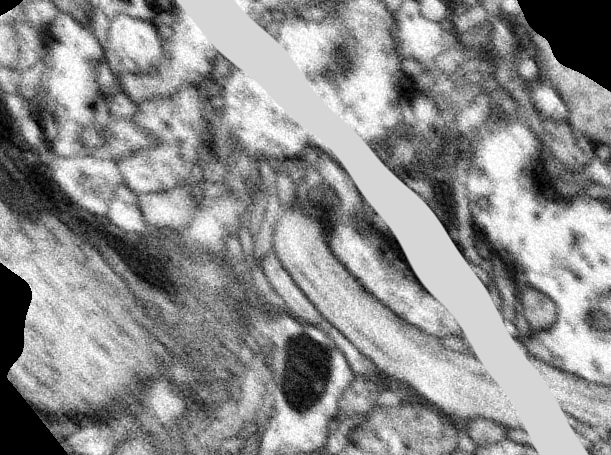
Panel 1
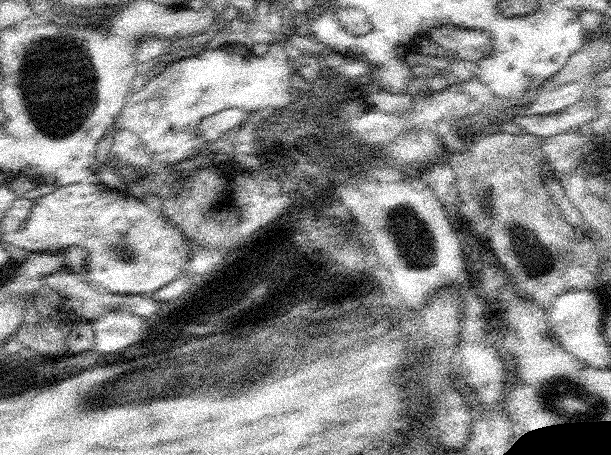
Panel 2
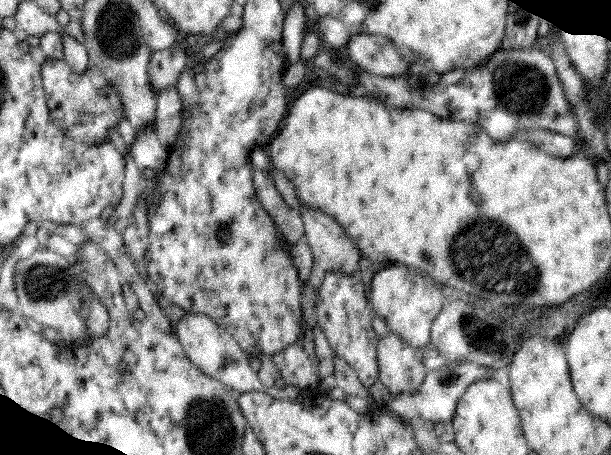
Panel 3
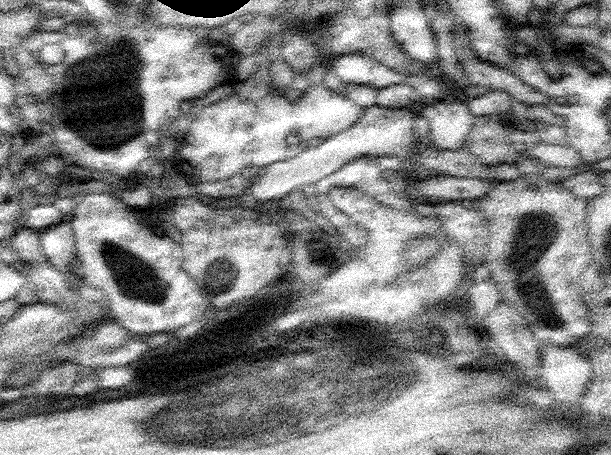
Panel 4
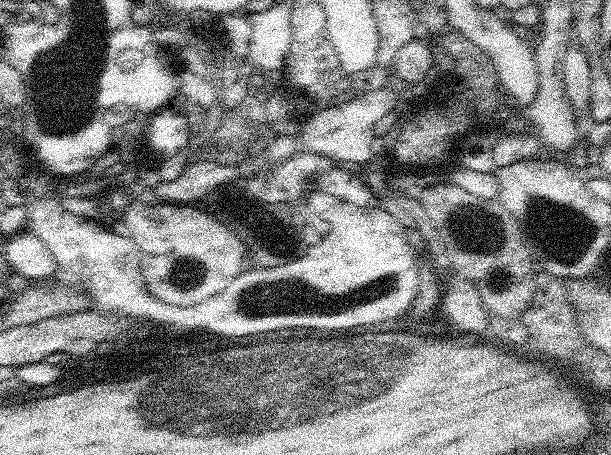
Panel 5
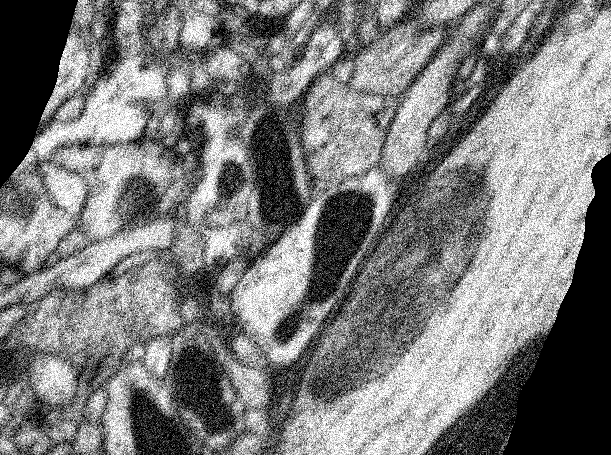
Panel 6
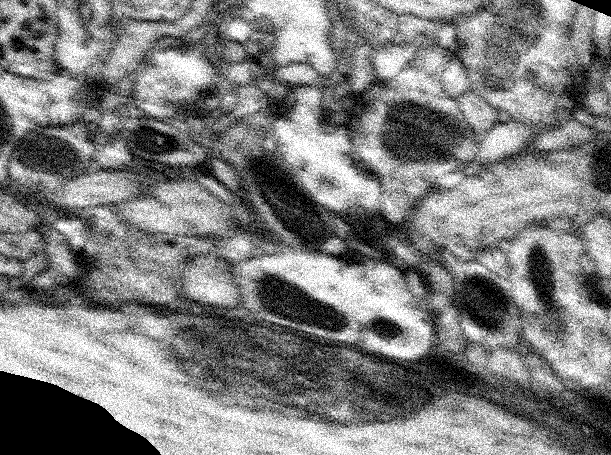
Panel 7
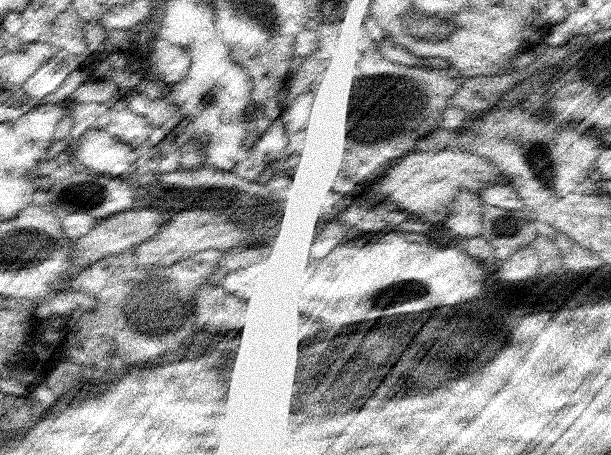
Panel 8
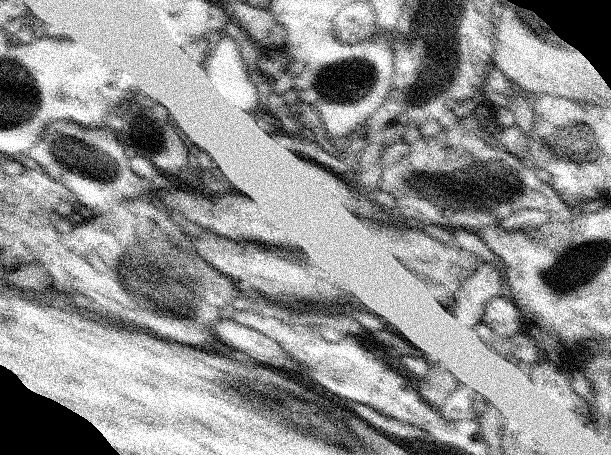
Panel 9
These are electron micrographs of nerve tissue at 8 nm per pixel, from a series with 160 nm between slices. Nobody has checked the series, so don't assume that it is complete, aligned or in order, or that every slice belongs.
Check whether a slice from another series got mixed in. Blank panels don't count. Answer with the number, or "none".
3

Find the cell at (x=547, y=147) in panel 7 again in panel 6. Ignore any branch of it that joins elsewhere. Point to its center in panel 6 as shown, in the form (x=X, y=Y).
(x=3, y=324)

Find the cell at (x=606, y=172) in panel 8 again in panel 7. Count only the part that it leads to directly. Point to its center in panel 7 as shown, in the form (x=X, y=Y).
(x=602, y=241)

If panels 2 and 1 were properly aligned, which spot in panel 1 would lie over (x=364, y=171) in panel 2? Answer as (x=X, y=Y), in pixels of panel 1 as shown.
(x=324, y=302)

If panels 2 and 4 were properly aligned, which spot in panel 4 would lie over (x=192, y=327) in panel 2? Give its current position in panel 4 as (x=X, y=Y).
(x=209, y=369)

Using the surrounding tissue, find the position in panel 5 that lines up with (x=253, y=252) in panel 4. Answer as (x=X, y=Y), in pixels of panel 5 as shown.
(x=218, y=251)

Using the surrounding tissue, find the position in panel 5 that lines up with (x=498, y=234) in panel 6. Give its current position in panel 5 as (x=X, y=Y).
(x=217, y=445)

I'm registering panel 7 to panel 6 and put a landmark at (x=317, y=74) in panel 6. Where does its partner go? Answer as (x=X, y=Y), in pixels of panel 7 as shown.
(x=192, y=160)

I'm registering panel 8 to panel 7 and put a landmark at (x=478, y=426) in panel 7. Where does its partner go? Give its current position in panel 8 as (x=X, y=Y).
(x=548, y=351)

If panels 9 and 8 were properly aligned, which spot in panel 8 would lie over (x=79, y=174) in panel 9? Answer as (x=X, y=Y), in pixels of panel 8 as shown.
(x=38, y=274)

